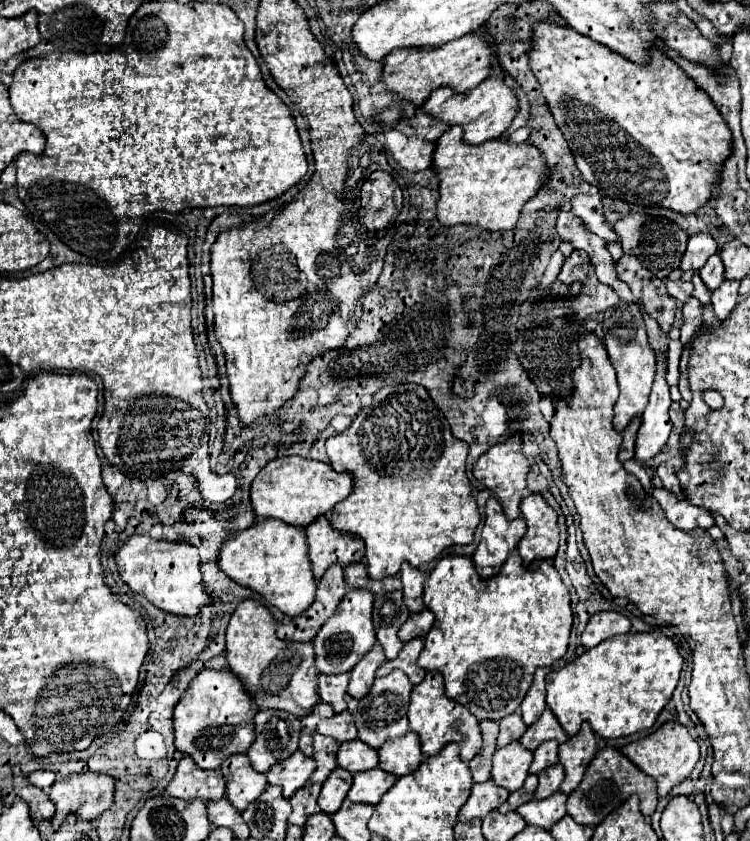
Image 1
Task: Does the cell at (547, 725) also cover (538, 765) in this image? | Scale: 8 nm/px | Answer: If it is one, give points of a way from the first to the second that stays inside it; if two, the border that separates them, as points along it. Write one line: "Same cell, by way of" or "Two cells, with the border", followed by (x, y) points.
Two cells, with the border (533, 752), (540, 744), (543, 744), (545, 741), (555, 740), (558, 741), (560, 744)

